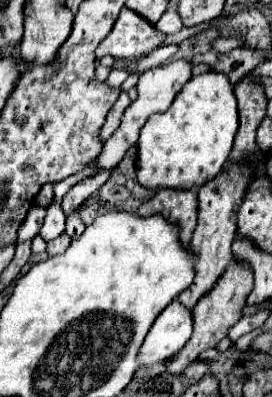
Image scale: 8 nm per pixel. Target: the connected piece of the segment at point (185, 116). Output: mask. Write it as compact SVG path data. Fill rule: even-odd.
M204 72L184 84L164 114L154 114L138 138L138 184L150 190L192 190L216 178L224 168L238 130L234 88L224 74Z

